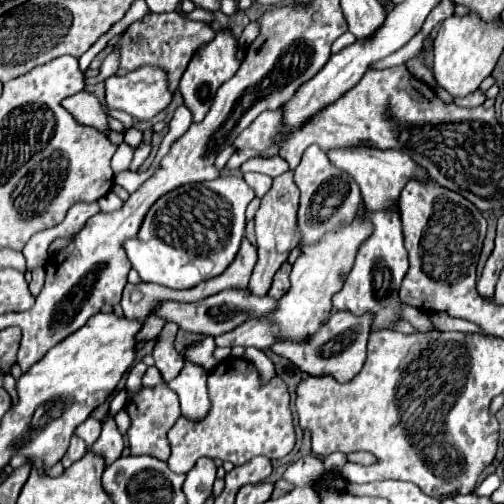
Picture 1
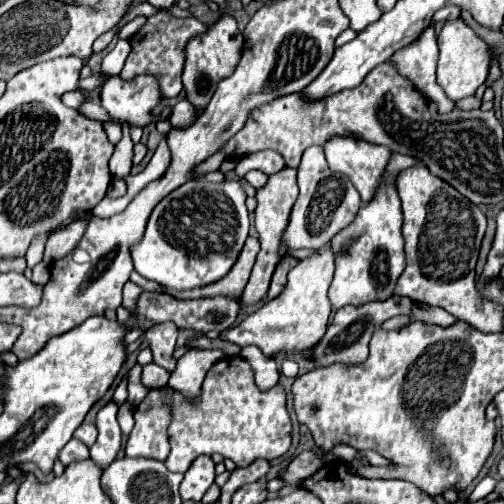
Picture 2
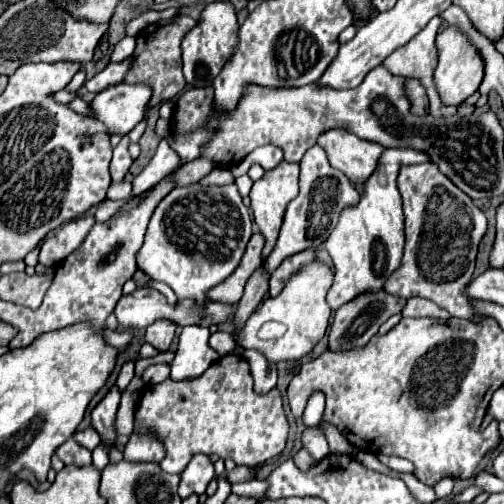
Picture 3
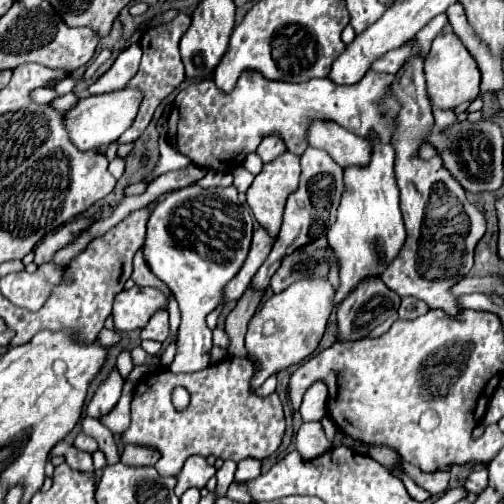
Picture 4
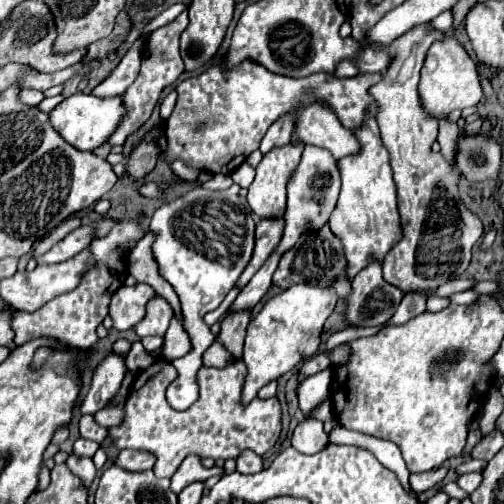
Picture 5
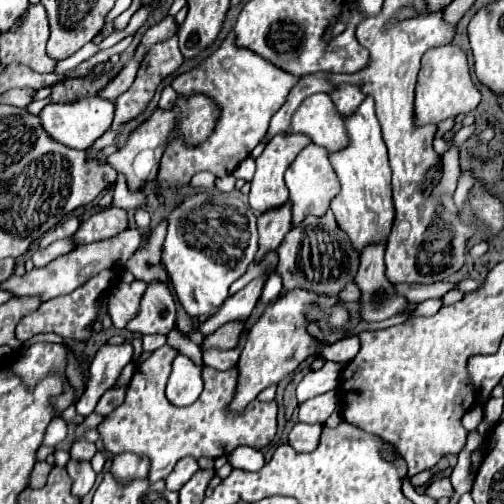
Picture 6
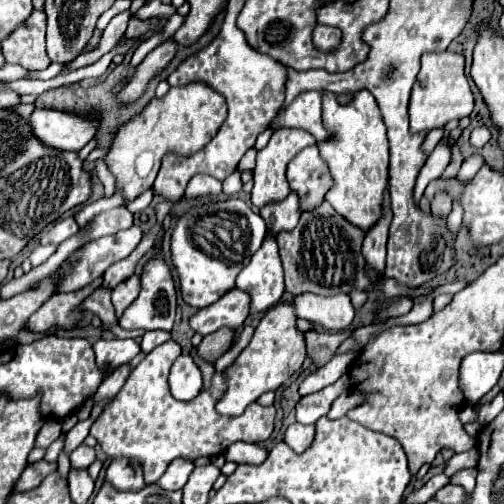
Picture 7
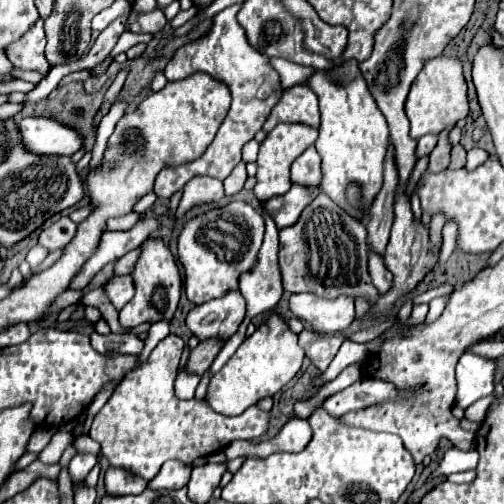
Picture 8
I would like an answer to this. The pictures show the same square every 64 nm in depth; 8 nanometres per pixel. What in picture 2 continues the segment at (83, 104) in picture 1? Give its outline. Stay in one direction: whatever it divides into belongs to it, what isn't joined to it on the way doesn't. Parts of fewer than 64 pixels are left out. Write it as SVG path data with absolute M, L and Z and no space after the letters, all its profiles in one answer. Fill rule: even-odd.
M74 90L74 92L66 92L66 94L62 96L62 102L64 102L66 106L74 108L74 110L78 110L78 108L80 108L82 100L84 100L84 94L82 94L80 90ZM105 122L104 128L108 132L108 139L112 144L118 144L122 138L122 127L120 123L117 122Z

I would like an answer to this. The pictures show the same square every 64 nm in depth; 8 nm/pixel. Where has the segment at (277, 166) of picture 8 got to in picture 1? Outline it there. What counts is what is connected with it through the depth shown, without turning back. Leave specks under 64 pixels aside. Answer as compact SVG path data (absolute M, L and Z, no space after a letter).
M288 170L274 178L272 188L262 196L260 208L256 212L256 238L258 238L258 262L254 266L252 278L250 278L250 292L254 296L264 296L272 284L272 278L276 270L282 266L282 262L288 258L290 250L296 248L296 208L298 208L298 186L294 184L294 172Z

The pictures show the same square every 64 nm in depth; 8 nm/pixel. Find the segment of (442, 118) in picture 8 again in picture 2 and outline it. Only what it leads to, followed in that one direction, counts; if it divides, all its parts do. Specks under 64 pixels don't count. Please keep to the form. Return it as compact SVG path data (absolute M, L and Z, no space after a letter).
M454 20L454 22L444 24L438 36L438 48L440 48L440 60L438 60L436 78L442 90L446 92L446 96L452 102L472 96L478 90L478 86L484 84L488 76L490 58L492 58L490 46L480 36L476 36L476 32L464 20Z

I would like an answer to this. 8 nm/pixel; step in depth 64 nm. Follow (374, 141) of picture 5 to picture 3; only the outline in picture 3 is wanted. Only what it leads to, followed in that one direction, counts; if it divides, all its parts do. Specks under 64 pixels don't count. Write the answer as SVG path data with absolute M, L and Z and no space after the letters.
M384 148L376 170L362 182L362 194L358 204L346 206L340 214L336 228L330 232L324 248L334 260L336 276L328 292L328 304L346 304L360 292L384 288L384 276L392 274L400 264L404 248L404 214L402 200L396 186L400 166L428 162L428 154L414 149Z

